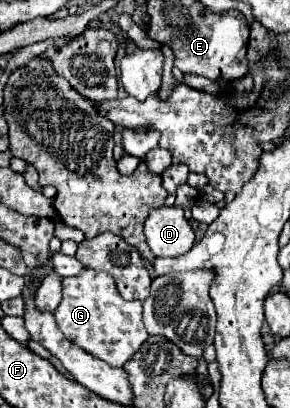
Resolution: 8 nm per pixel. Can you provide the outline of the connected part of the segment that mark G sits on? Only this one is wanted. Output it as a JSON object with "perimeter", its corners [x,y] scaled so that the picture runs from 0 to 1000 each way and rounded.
{"perimeter":[[[286,662],[272,676],[217,681],[217,735],[190,760],[190,784],[224,828],[259,838],[272,853],[348,877],[376,897],[424,897],[514,828],[486,765],[493,740],[431,740],[376,672]]]}

